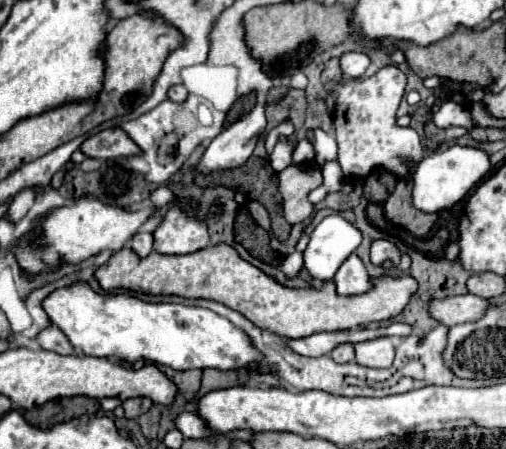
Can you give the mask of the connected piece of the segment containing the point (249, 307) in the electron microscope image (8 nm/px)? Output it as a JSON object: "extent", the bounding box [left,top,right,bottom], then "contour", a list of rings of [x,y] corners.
{"extent":[95,244,417,340],"contour":[[[227,244],[207,246],[201,252],[193,252],[187,256],[165,256],[151,252],[147,258],[139,258],[131,248],[123,248],[121,252],[115,252],[107,264],[97,268],[95,280],[105,292],[123,288],[153,296],[171,294],[183,298],[215,300],[241,312],[255,326],[293,340],[307,338],[317,332],[351,330],[361,324],[395,318],[397,314],[401,314],[401,310],[407,306],[409,298],[417,290],[417,282],[411,276],[373,278],[373,288],[361,296],[337,296],[333,282],[321,284],[319,288],[293,290],[277,284],[259,268],[245,262]]]}

